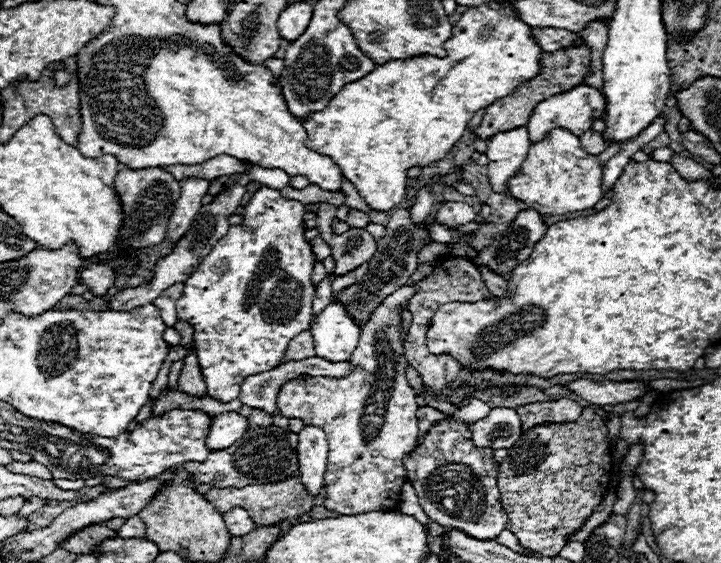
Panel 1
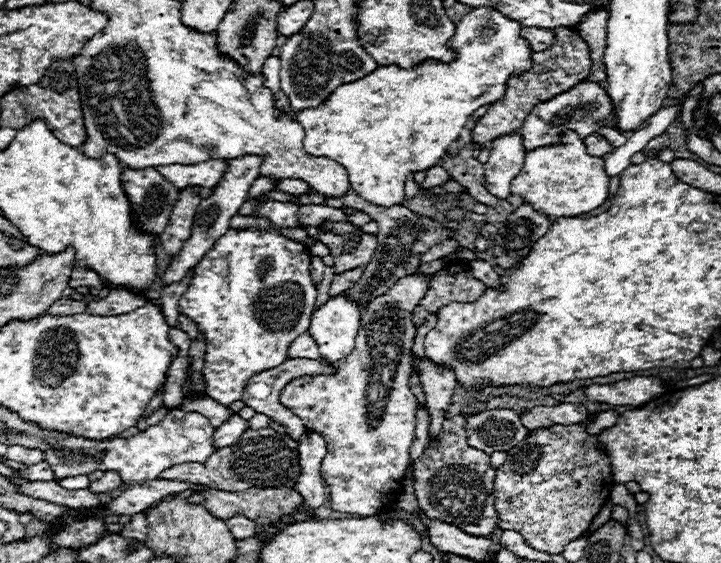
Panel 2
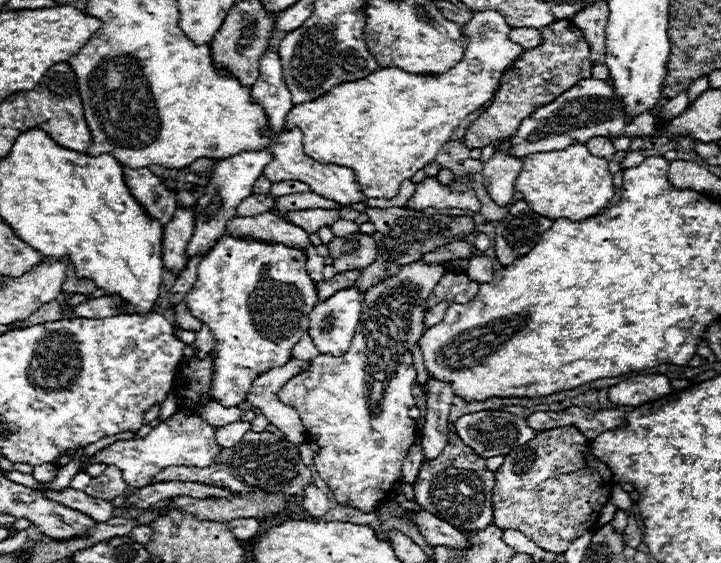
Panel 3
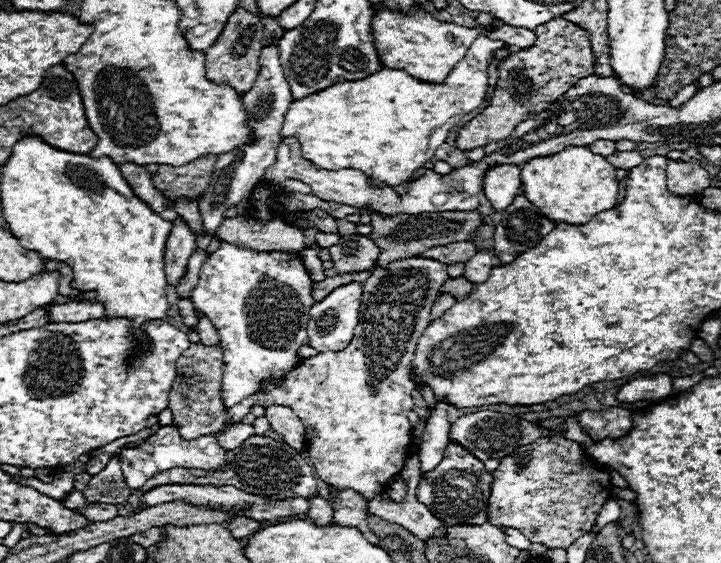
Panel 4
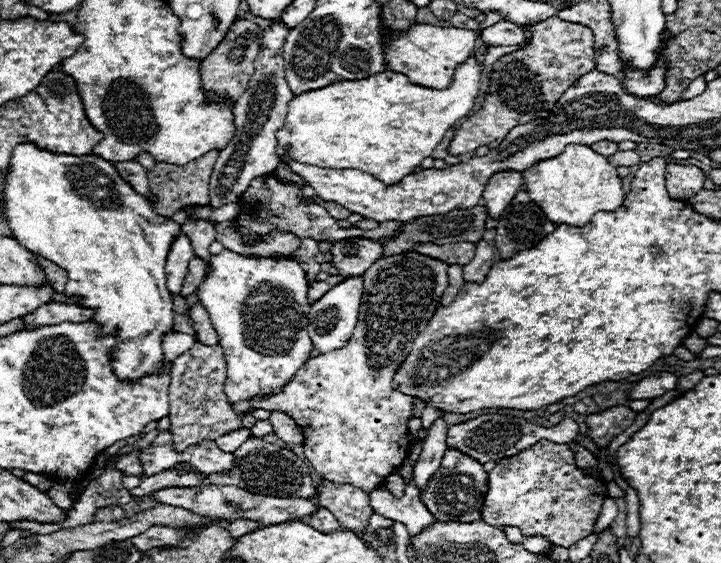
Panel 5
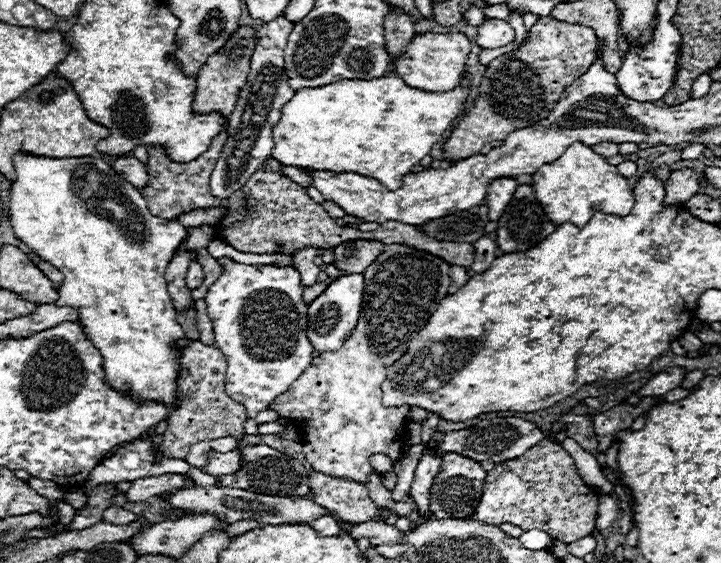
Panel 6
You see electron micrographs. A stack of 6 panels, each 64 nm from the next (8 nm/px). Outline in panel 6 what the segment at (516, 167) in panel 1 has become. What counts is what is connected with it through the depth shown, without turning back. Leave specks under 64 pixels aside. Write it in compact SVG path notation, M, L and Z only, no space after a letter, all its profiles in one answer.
M500 178L500 180L492 180L488 192L486 192L486 206L488 206L488 218L490 220L498 220L504 212L504 208L508 206L508 202L514 196L518 182L514 178Z

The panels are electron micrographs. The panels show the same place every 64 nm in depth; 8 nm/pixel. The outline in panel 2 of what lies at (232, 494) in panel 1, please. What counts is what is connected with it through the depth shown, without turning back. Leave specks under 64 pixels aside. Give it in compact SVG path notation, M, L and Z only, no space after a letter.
M250 488L244 492L224 492L224 490L208 490L204 494L192 494L186 498L190 504L202 504L212 516L220 520L228 520L228 516L248 516L250 520L256 520L256 524L272 524L278 518L292 514L296 508L302 506L302 496L298 490L292 488Z

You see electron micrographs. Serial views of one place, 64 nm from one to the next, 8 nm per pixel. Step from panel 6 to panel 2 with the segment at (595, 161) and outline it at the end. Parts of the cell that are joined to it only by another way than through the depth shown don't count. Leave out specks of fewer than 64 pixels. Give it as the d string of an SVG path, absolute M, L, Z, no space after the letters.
M564 132L564 144L526 154L520 176L512 180L512 194L522 196L526 204L550 218L576 218L602 206L608 200L608 186L610 178L604 170L604 158L590 156L576 132Z

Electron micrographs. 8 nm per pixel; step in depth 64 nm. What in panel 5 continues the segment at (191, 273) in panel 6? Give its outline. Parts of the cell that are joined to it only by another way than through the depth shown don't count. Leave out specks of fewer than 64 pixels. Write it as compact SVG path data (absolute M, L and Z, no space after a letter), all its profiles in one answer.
M192 258L192 260L190 260L190 266L188 266L186 280L184 280L182 296L188 296L188 294L196 292L202 280L204 280L204 262L202 262L200 258Z

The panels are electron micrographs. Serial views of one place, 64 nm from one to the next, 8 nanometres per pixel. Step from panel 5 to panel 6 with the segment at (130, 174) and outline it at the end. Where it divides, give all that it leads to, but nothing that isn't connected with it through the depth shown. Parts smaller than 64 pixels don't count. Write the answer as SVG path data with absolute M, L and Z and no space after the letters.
M132 154L128 156L122 156L122 158L116 158L110 162L110 166L120 172L120 176L124 176L126 180L130 180L130 184L136 184L136 188L142 188L148 180L148 174L146 174L146 166L134 158Z

